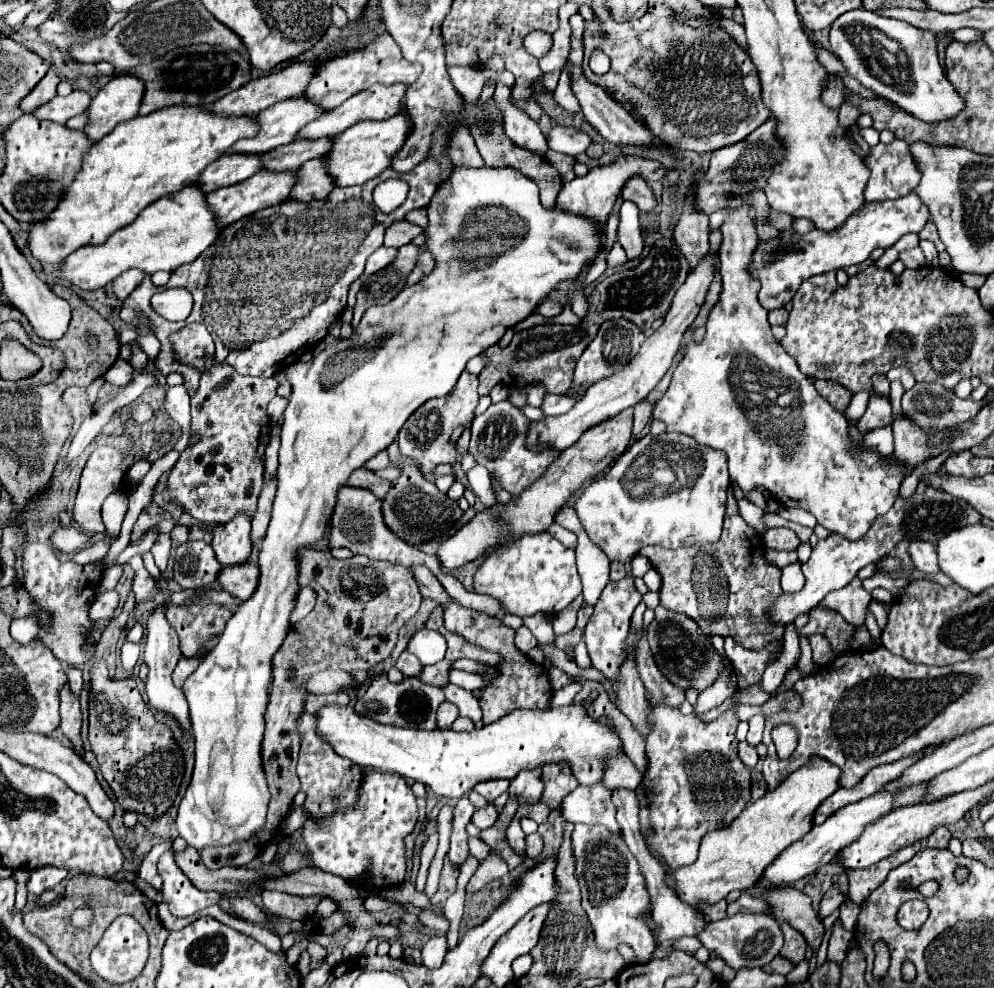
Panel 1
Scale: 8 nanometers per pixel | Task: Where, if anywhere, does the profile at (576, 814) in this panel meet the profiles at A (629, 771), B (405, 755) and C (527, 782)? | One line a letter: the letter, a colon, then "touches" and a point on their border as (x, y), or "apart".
A: touches (607, 785)
B: touches (591, 784)
C: apart

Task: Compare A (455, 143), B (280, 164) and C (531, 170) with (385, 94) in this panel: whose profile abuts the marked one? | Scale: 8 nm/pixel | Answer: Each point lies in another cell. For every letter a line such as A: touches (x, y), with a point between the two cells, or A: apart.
A: apart
B: touches (313, 139)
C: apart

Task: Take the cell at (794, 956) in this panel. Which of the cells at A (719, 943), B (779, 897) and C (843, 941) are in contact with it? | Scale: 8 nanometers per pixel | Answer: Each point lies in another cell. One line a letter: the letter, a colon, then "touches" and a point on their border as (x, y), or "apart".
A: touches (783, 938)
B: touches (797, 931)
C: apart

